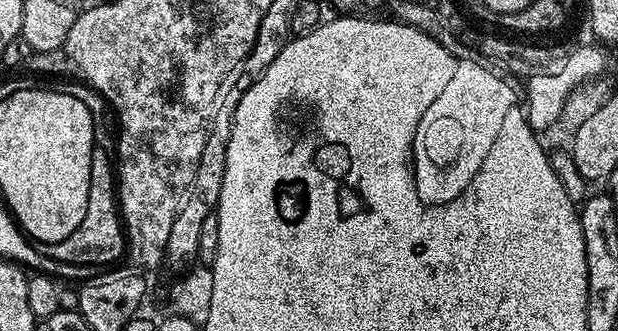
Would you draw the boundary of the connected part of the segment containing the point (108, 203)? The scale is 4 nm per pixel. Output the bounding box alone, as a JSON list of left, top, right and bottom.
[40,145,124,265]

